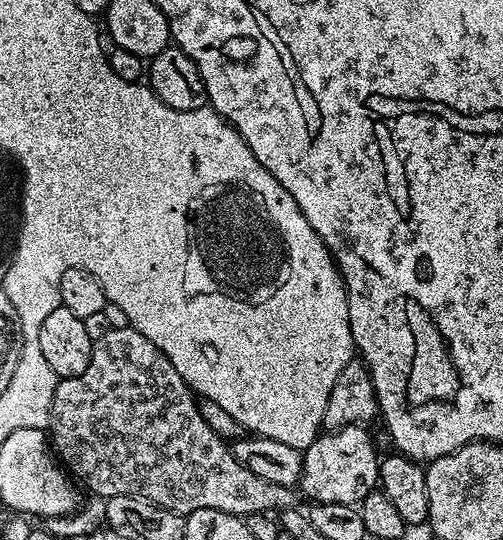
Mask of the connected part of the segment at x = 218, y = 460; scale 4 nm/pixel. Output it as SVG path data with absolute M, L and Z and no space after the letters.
M132 328L108 330L102 339L93 342L89 367L85 367L85 371L81 371L79 377L64 377L60 380L59 386L53 391L49 440L56 458L65 466L68 474L84 490L87 488L88 494L104 499L113 495L133 495L146 501L152 501L155 505L160 505L162 509L168 509L180 515L202 509L212 509L232 513L233 516L241 518L245 518L248 513L270 514L274 511L273 509L276 511L294 509L301 501L300 494L294 488L281 487L277 483L269 483L269 479L261 479L261 475L253 475L253 471L249 471L235 458L231 445L214 434L212 428L201 417L196 394L191 386L185 383L185 379L181 379L181 375L177 375L177 367L173 367L173 363L169 363L167 356L156 345L149 343L149 339L145 339L145 335L141 335L141 331Z

